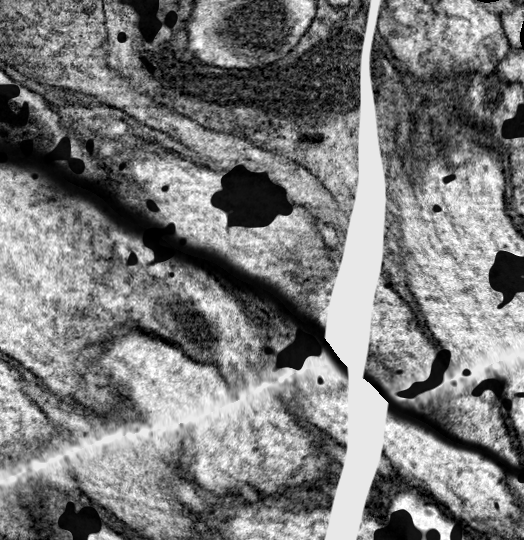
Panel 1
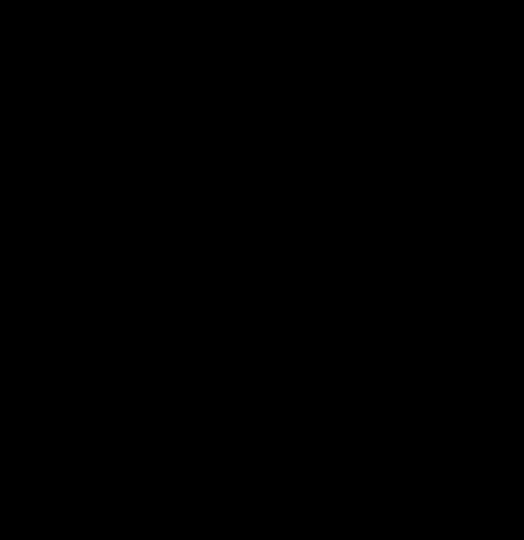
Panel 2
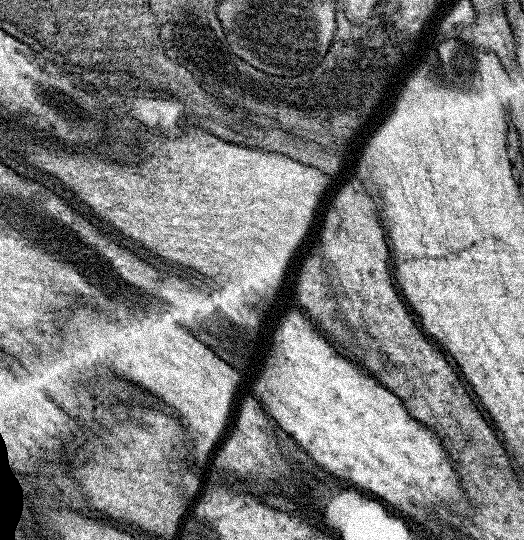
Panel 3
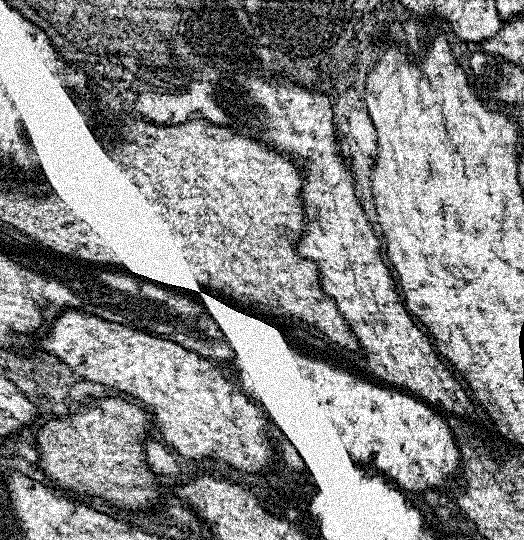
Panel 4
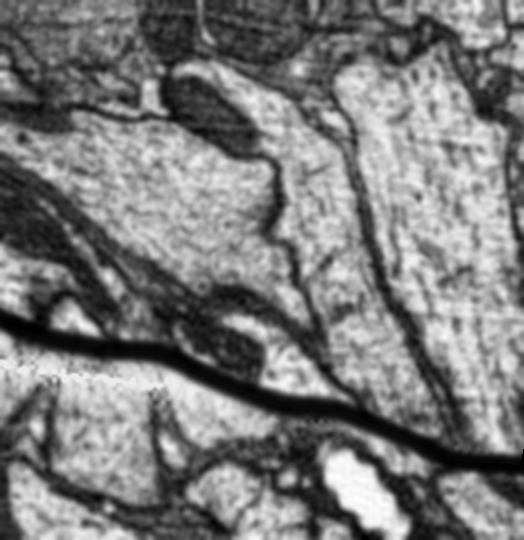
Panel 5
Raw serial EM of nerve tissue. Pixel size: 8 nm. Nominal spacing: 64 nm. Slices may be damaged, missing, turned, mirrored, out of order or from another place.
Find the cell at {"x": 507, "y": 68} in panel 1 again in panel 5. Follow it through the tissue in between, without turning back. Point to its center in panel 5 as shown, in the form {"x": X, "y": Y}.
{"x": 522, "y": 52}

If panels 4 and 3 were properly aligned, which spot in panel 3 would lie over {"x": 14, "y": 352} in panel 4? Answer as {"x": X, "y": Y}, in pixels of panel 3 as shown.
{"x": 18, "y": 353}

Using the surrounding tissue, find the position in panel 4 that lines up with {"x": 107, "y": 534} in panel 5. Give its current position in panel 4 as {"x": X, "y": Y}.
{"x": 92, "y": 526}

